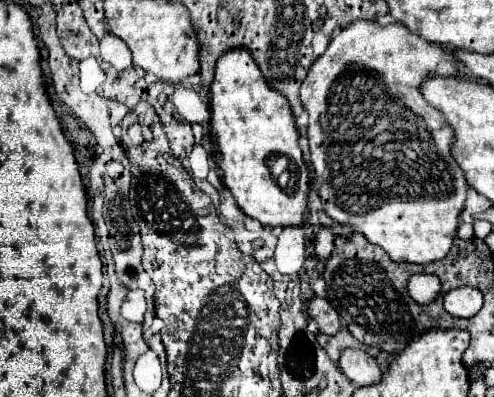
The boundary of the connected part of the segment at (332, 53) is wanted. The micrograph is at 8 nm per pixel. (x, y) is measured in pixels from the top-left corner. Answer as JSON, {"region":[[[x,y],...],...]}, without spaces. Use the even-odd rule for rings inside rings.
{"region":[[[353,21],[351,25],[347,25],[345,29],[341,29],[333,41],[329,43],[329,49],[325,51],[325,55],[321,55],[309,69],[303,85],[301,85],[301,101],[305,111],[309,113],[309,127],[307,127],[307,139],[309,139],[309,147],[311,147],[311,163],[315,169],[315,181],[321,183],[319,195],[323,199],[323,209],[325,213],[335,219],[341,225],[351,225],[353,229],[357,229],[369,243],[379,245],[381,249],[385,249],[385,253],[393,259],[393,261],[407,261],[407,263],[431,263],[431,261],[439,261],[443,259],[451,245],[453,239],[457,235],[457,227],[459,227],[459,215],[463,211],[465,199],[467,199],[467,191],[469,185],[465,181],[465,175],[461,171],[461,167],[457,165],[457,161],[451,155],[451,145],[455,141],[455,133],[453,129],[447,125],[445,117],[441,117],[441,113],[437,113],[437,109],[433,109],[421,95],[421,85],[425,79],[429,77],[455,77],[455,79],[463,79],[467,77],[465,71],[459,67],[459,61],[447,51],[445,45],[441,43],[431,43],[423,37],[419,37],[417,33],[413,33],[411,29],[407,29],[401,23],[389,23],[385,27],[381,27],[377,21]]]}

